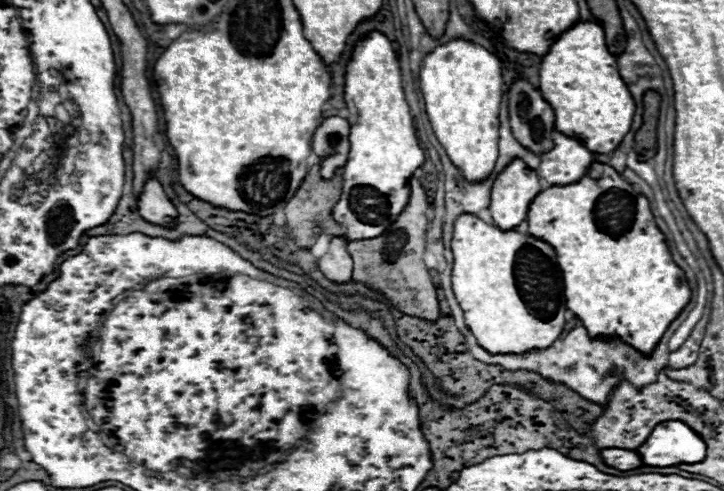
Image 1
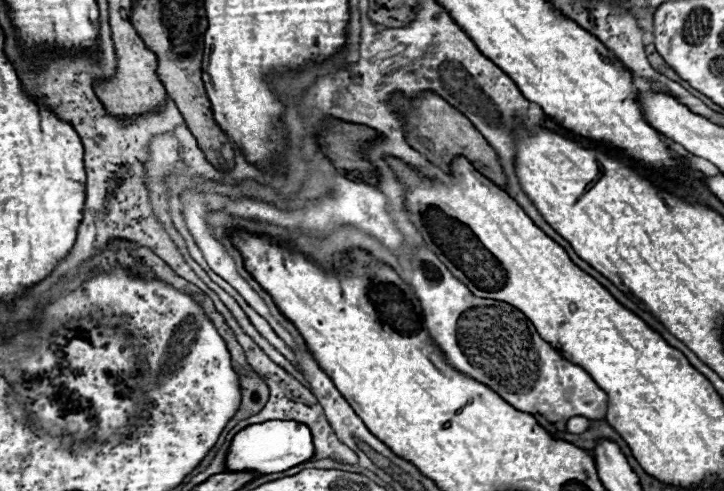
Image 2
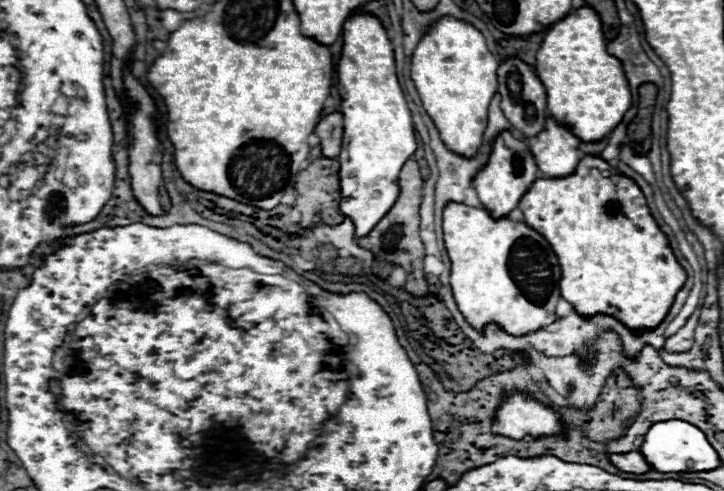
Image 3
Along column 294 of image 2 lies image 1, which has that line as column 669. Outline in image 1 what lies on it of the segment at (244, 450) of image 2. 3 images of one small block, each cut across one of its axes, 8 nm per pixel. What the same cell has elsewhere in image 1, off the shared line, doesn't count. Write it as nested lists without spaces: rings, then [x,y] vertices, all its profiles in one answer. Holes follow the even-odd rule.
[[[672,420],[658,424],[636,452],[646,466],[678,466],[702,462],[706,444],[684,422]]]

